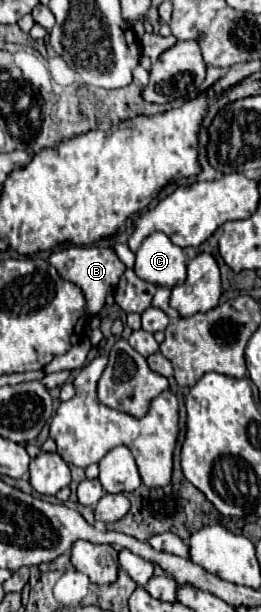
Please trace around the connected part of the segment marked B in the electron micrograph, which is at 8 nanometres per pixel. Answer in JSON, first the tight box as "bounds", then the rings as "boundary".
{"bounds":[49,245,125,315],"boundary":[[[71,245],[71,247],[65,247],[65,249],[59,249],[55,251],[51,257],[49,257],[49,263],[59,269],[61,277],[79,285],[87,297],[87,311],[91,315],[97,315],[103,311],[105,307],[105,297],[107,297],[107,291],[111,291],[119,277],[123,275],[125,271],[125,265],[119,261],[119,257],[115,255],[113,249],[109,247],[85,247],[85,245]]]}

